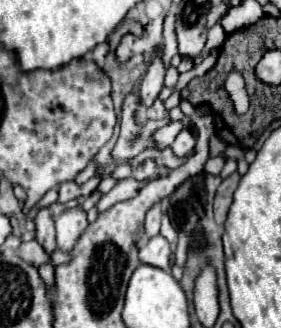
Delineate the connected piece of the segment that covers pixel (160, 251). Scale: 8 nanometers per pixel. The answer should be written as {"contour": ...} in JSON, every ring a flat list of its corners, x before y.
{"contour":[[162,235,152,237,138,253,138,259,146,265,160,267,160,269,170,269,170,245]]}

